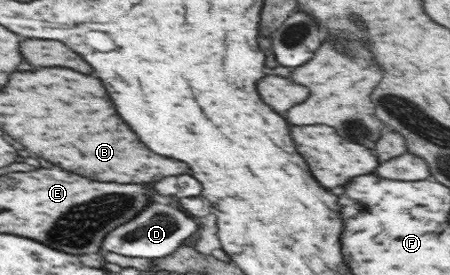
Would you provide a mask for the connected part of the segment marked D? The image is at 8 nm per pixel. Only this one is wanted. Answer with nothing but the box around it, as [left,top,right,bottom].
[101,202,197,259]

